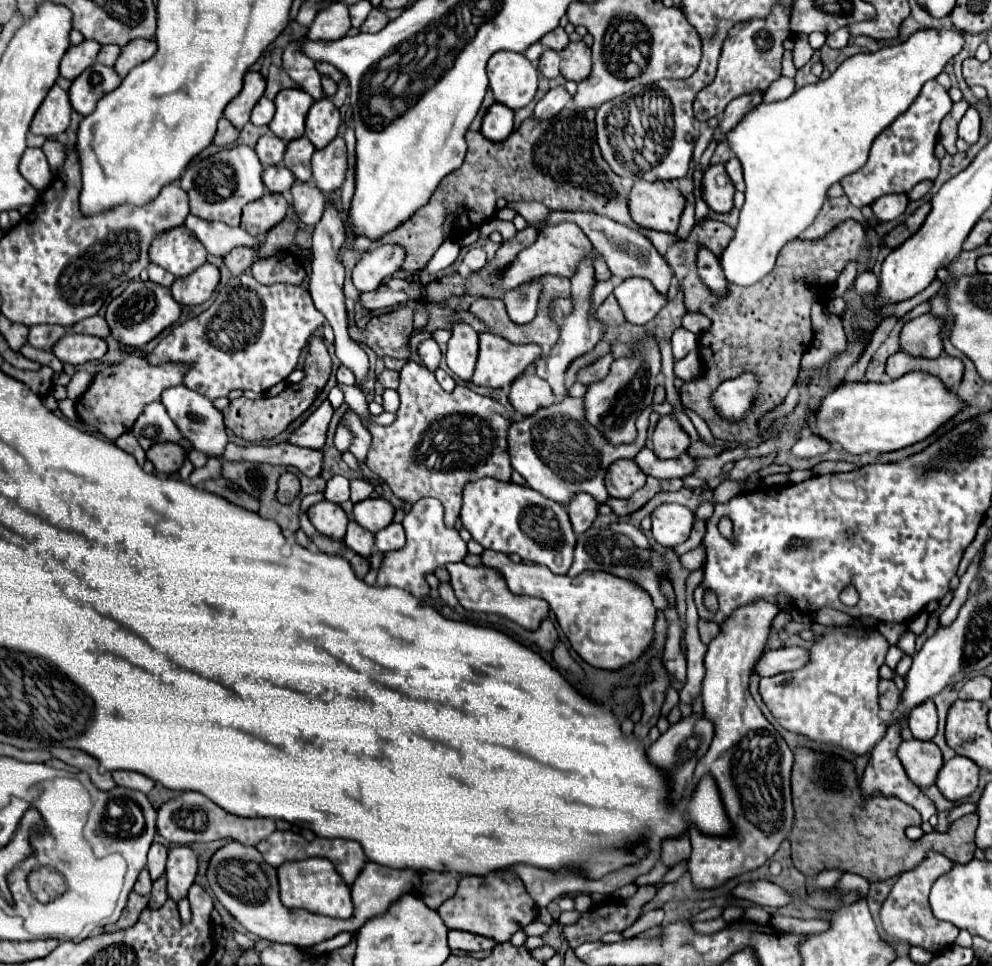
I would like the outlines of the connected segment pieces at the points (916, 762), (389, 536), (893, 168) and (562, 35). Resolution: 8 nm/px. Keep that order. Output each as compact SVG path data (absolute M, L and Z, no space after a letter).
M913 738L913 740L901 742L897 756L905 766L909 780L915 786L927 788L927 786L935 784L935 776L943 766L943 756L941 756L941 750L937 748L937 744L921 742L921 740Z
M389 524L387 528L379 530L375 534L375 546L379 552L389 552L389 550L399 550L407 544L405 540L405 530L401 524Z
M935 80L925 82L919 96L901 114L901 118L897 118L889 128L885 128L875 138L865 166L859 172L845 176L845 180L841 180L841 186L851 204L859 208L871 206L877 198L885 194L899 194L899 192L907 194L917 182L927 178L935 180L939 174L939 160L933 150L939 134L939 124L949 114L951 106L953 102L949 94Z
M557 26L555 30L547 32L539 42L543 44L543 48L551 48L551 50L559 52L559 50L563 50L569 44L569 38L567 38L567 32L561 26Z

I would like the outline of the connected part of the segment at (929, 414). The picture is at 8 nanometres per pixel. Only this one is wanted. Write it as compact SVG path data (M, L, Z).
M909 372L891 382L841 382L827 392L815 410L811 432L829 444L839 444L849 454L891 452L911 446L933 434L943 422L963 408L941 380L925 372Z

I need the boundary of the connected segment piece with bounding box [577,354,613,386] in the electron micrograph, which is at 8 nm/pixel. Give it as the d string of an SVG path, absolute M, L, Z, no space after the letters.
M605 354L605 356L601 356L599 360L595 360L593 364L583 366L583 368L577 372L577 382L581 382L581 384L587 386L587 384L591 384L591 382L597 382L597 380L605 378L605 376L609 374L611 362L613 362L613 356L611 356L611 354Z

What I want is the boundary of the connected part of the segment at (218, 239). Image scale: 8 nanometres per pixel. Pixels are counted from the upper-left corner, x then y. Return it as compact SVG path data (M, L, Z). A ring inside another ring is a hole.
M189 214L185 218L185 226L191 232L195 232L199 242L213 256L225 256L227 252L231 252L231 248L237 248L237 246L257 248L261 244L255 236L245 234L241 228L231 228L223 222L209 222L209 220L203 220L193 214Z

